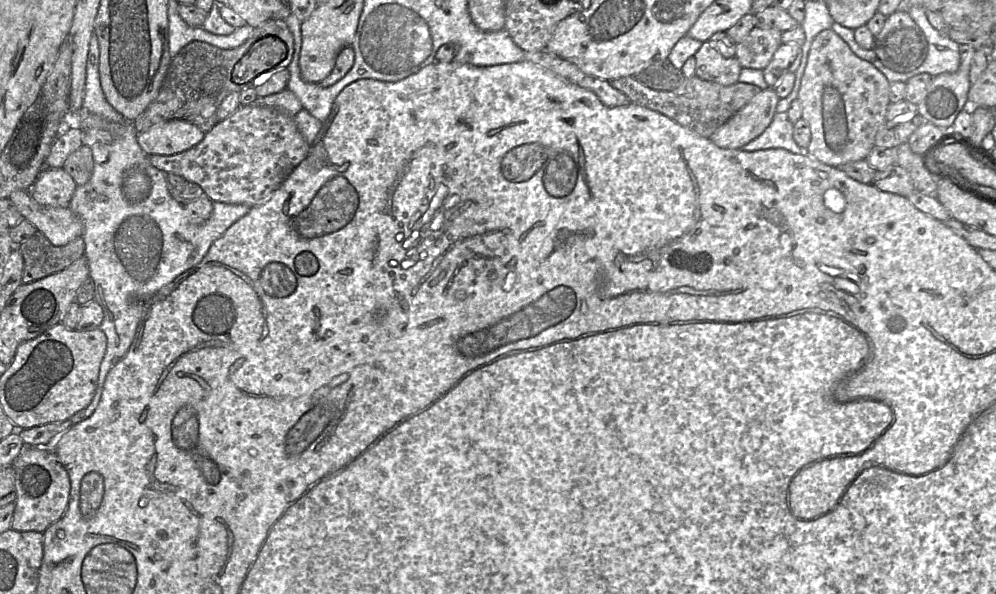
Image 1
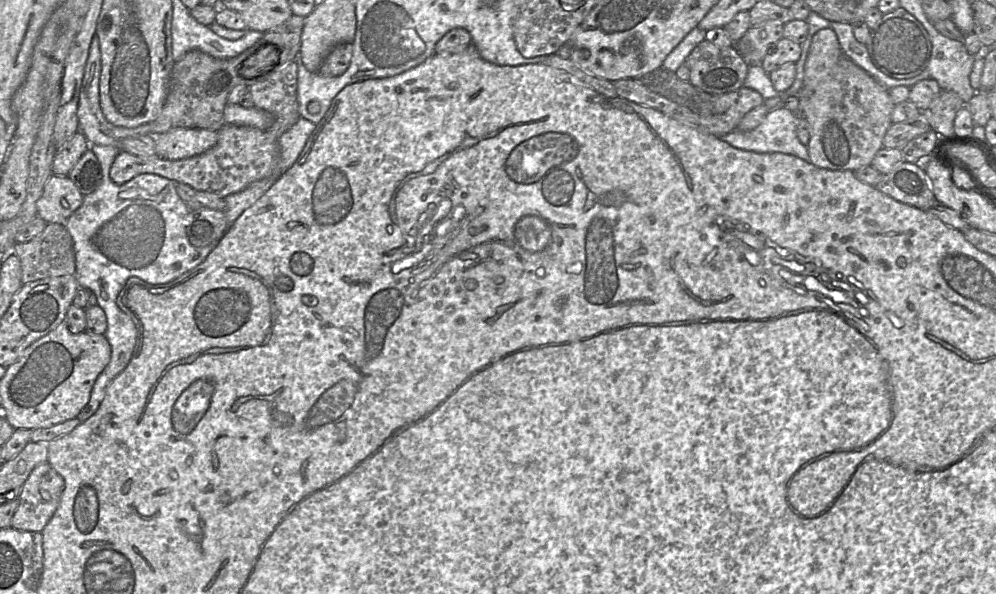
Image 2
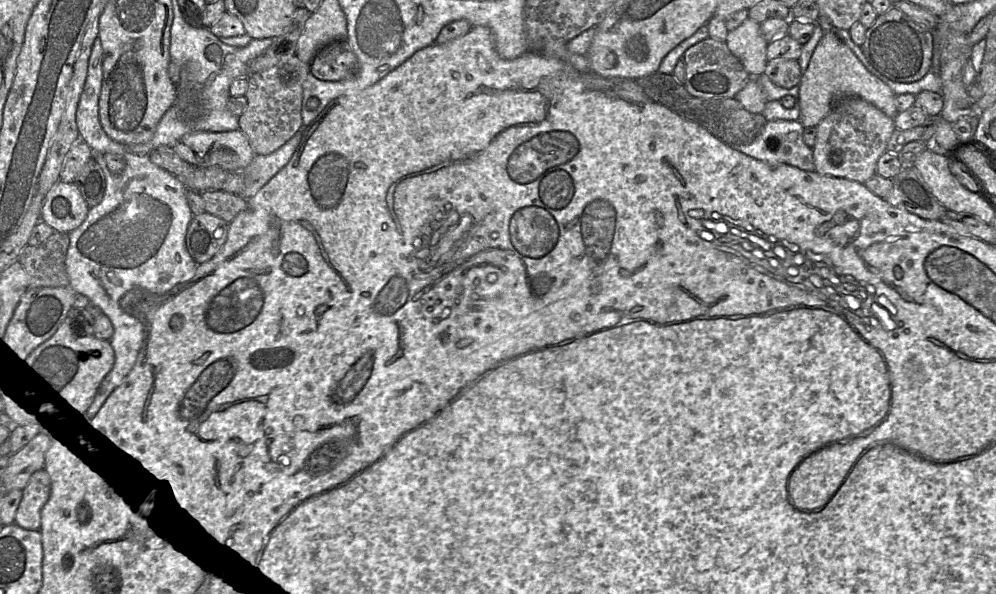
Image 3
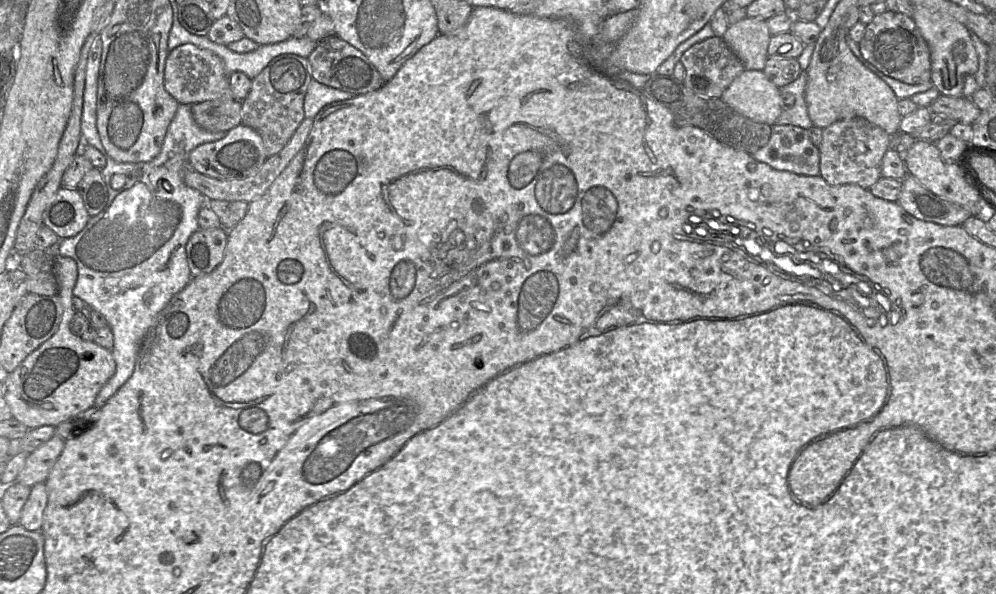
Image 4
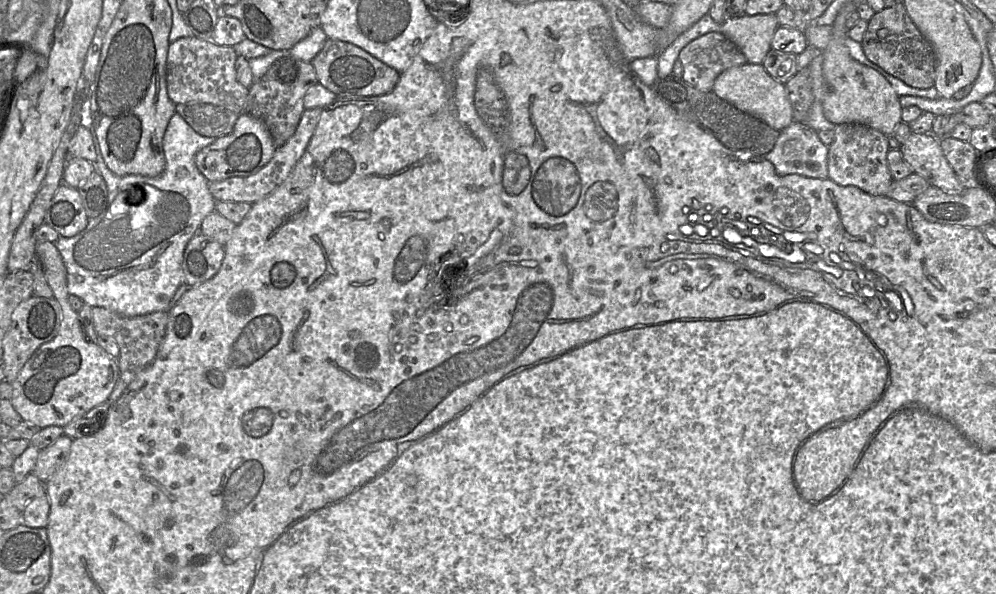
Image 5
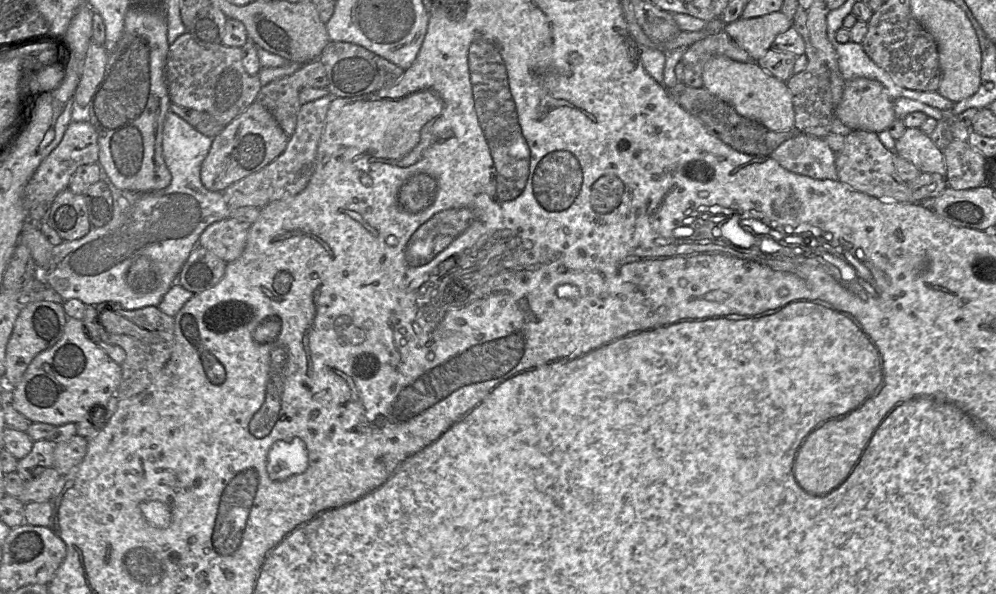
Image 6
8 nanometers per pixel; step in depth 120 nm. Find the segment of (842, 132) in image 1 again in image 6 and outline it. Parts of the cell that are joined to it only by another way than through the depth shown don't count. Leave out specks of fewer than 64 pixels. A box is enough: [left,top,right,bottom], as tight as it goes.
[836,130,913,203]

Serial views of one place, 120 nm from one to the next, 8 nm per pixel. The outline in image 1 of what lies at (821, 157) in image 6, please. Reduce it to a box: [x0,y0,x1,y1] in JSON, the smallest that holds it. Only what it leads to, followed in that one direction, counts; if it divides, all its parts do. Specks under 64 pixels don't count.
[740,112,806,154]

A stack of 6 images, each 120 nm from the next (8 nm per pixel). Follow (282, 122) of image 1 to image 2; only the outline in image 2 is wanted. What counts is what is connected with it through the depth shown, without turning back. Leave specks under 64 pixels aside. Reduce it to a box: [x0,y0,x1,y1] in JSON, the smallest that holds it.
[110,123,278,198]

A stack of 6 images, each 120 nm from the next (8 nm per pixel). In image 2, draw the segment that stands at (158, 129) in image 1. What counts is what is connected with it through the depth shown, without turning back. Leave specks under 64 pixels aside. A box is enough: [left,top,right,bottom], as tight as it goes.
[154,128,218,160]

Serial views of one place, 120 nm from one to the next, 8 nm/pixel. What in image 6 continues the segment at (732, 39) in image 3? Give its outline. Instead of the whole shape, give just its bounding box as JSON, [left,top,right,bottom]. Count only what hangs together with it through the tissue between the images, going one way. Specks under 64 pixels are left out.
[724,10,792,62]

